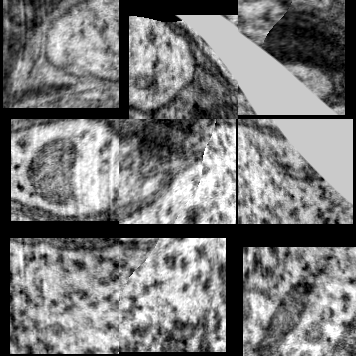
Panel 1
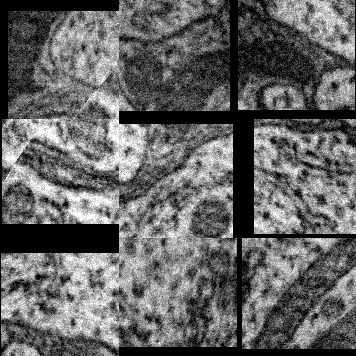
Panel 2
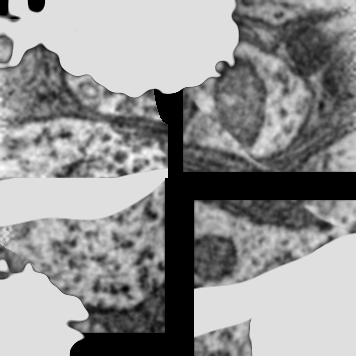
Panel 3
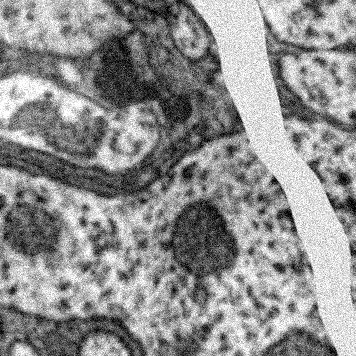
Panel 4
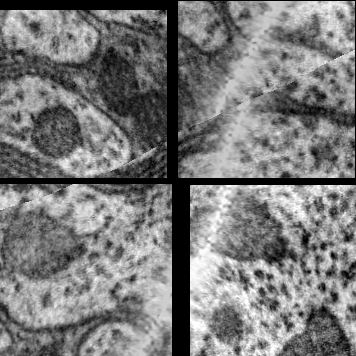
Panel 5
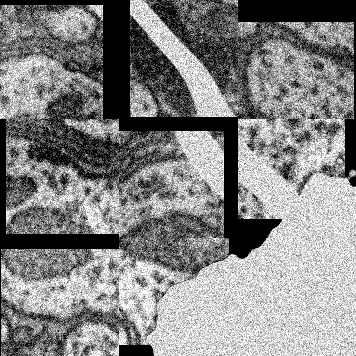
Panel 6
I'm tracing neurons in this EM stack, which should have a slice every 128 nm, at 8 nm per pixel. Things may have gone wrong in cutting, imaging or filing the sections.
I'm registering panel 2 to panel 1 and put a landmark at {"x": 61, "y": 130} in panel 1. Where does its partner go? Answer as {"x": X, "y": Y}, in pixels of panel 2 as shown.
{"x": 96, "y": 110}

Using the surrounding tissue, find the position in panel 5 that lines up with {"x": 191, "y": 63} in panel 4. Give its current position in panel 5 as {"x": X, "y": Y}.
{"x": 209, "y": 63}

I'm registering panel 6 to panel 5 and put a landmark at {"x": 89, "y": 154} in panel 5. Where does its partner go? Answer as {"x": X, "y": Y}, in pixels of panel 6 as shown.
{"x": 110, "y": 127}

